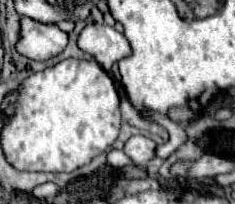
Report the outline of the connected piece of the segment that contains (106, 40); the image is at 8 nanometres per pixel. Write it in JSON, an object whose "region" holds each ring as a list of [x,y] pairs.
{"region":[[[89,23],[79,33],[77,45],[85,53],[93,55],[105,71],[111,71],[113,63],[117,63],[119,59],[123,59],[131,53],[129,41],[123,37],[123,33],[115,31],[109,25],[103,25],[103,23]]]}

